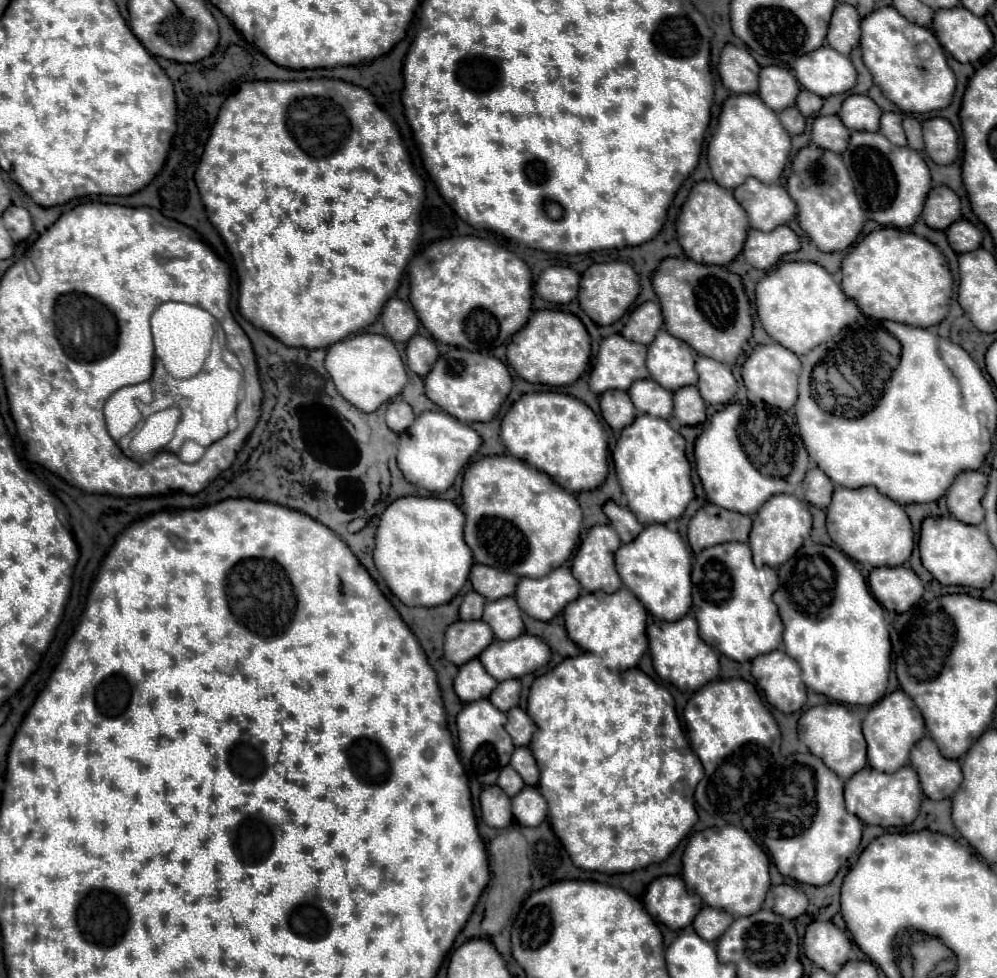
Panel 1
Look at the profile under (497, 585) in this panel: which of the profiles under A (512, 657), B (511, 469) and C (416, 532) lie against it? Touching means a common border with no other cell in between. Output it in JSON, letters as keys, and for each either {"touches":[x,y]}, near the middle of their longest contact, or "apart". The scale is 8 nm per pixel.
{"A":"apart","B":{"touches":[498,569]},"C":{"touches":[469,573]}}

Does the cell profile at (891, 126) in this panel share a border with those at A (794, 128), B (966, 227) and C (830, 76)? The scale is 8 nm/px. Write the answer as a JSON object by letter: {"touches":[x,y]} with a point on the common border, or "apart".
{"A":"apart","B":"apart","C":"apart"}

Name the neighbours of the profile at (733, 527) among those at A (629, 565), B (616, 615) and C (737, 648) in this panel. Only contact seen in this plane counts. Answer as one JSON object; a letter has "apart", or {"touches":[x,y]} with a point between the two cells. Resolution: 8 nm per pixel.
{"A":{"touches":[689,547]},"B":"apart","C":{"touches":[720,543]}}

